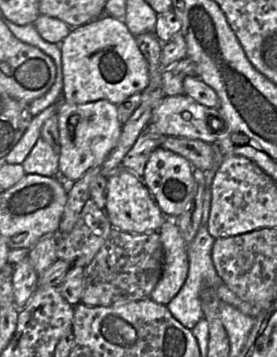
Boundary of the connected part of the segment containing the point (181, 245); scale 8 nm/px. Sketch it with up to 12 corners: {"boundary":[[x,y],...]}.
{"boundary":[[174,219],[157,231],[161,277],[150,299],[165,306],[189,270],[186,243]]}

